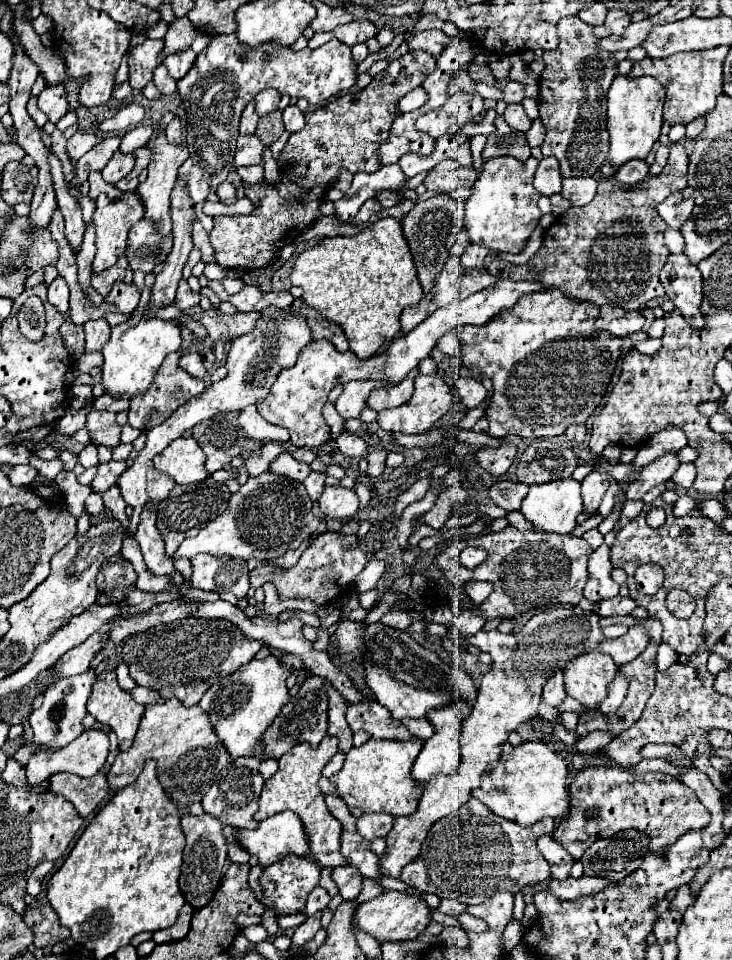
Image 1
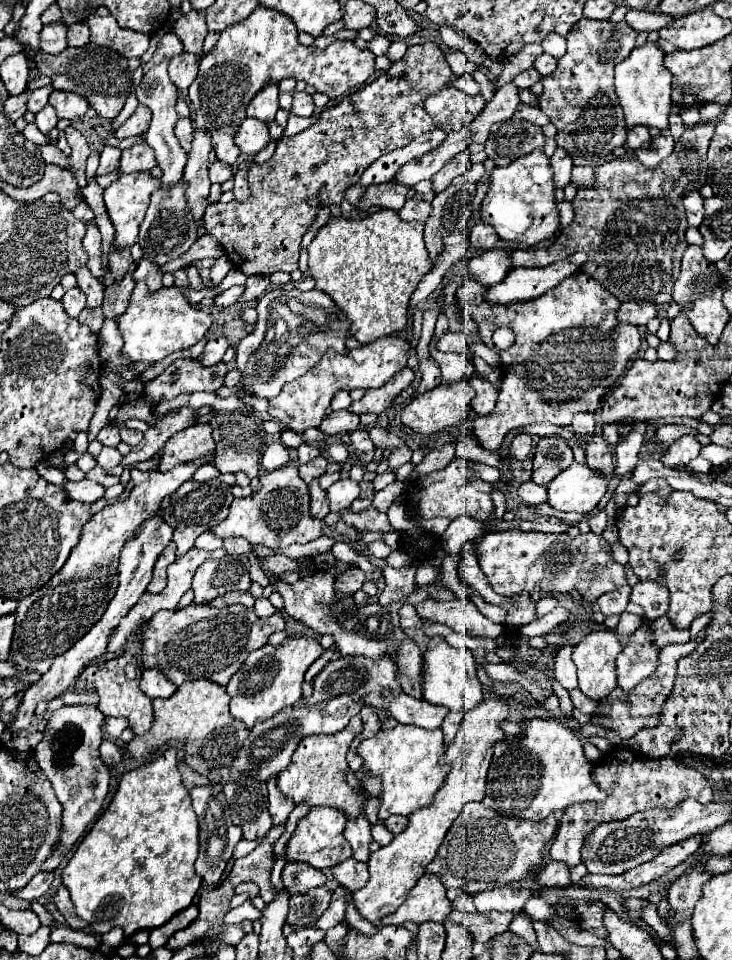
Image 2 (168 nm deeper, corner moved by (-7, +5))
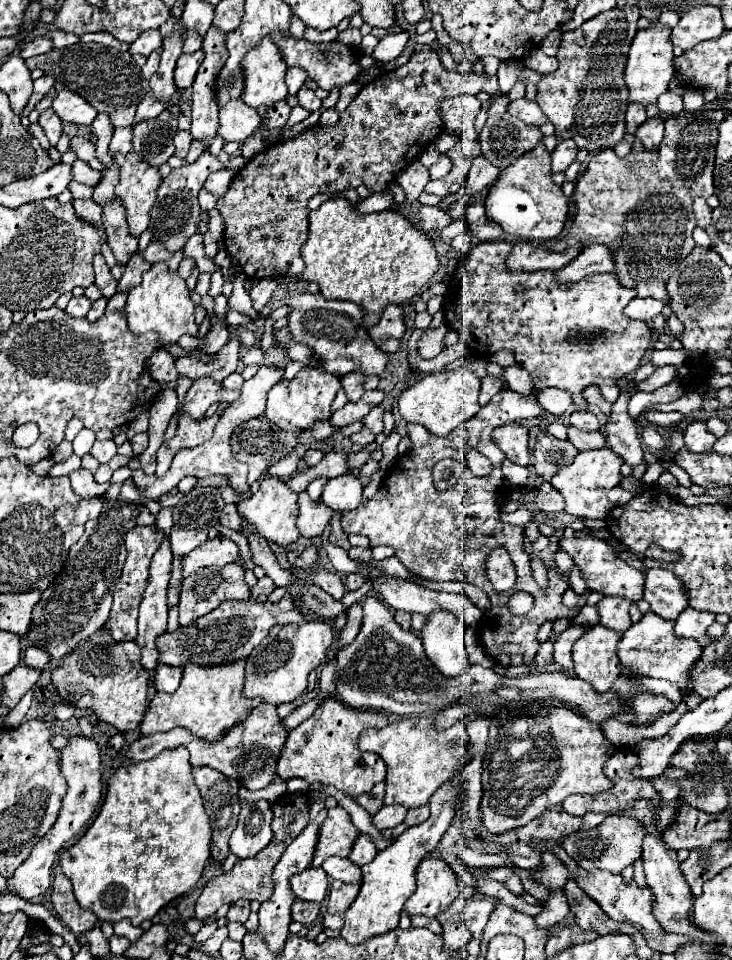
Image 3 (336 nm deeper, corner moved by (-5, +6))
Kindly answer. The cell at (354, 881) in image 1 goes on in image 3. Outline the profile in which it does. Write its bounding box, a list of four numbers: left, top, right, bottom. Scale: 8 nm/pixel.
[322,857,362,883]

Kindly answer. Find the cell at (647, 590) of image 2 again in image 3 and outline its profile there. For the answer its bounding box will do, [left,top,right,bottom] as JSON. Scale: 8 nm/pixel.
[644,569,688,621]

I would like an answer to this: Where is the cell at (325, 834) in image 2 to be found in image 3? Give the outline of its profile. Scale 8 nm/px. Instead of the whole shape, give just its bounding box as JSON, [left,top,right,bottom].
[312,807,358,867]

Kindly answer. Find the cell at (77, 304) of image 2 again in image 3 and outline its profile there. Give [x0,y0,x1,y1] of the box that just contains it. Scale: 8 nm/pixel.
[66,297,92,317]

